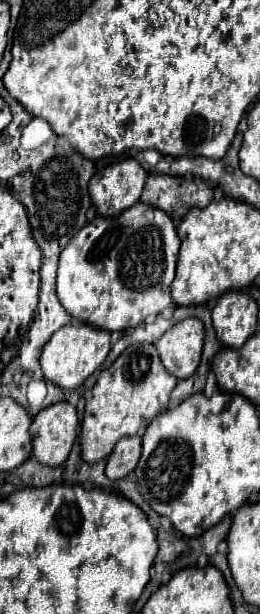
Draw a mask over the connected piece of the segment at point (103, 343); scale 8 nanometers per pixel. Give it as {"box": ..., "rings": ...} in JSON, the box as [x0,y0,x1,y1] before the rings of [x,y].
{"box":[40,323,110,389],"rings":[[[72,323],[62,329],[58,329],[50,341],[42,347],[40,365],[42,373],[48,381],[62,389],[76,389],[80,387],[100,365],[104,363],[106,355],[110,351],[110,333],[104,329],[96,329],[86,323]]]}

